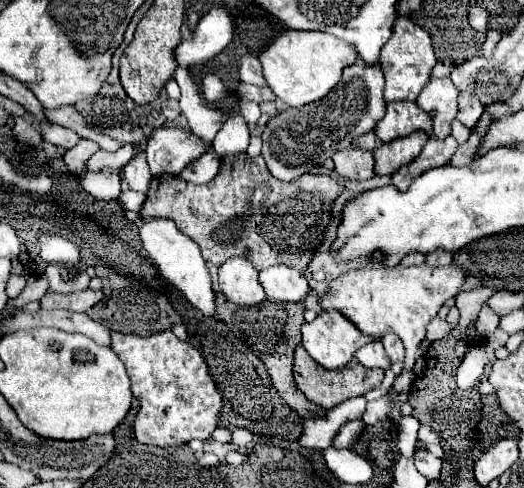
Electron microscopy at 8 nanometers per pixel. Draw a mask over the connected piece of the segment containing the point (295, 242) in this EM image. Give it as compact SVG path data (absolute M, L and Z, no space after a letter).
M240 155L234 165L222 165L216 179L208 185L194 185L184 181L182 177L174 175L158 175L152 177L150 189L146 195L146 201L140 209L142 217L164 217L172 219L176 227L190 237L194 243L198 243L202 257L220 267L226 259L234 255L244 255L256 271L262 271L274 263L294 267L296 271L306 271L308 263L314 257L314 251L318 249L320 241L324 239L324 231L332 219L332 203L336 197L344 191L344 185L328 175L300 175L300 179L294 181L278 181L268 171L266 161L262 155L248 157Z

